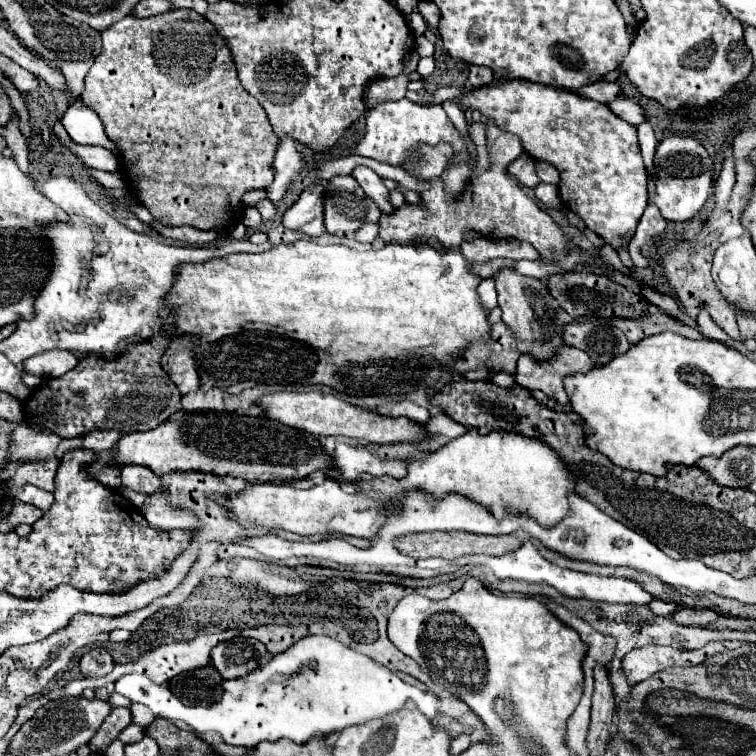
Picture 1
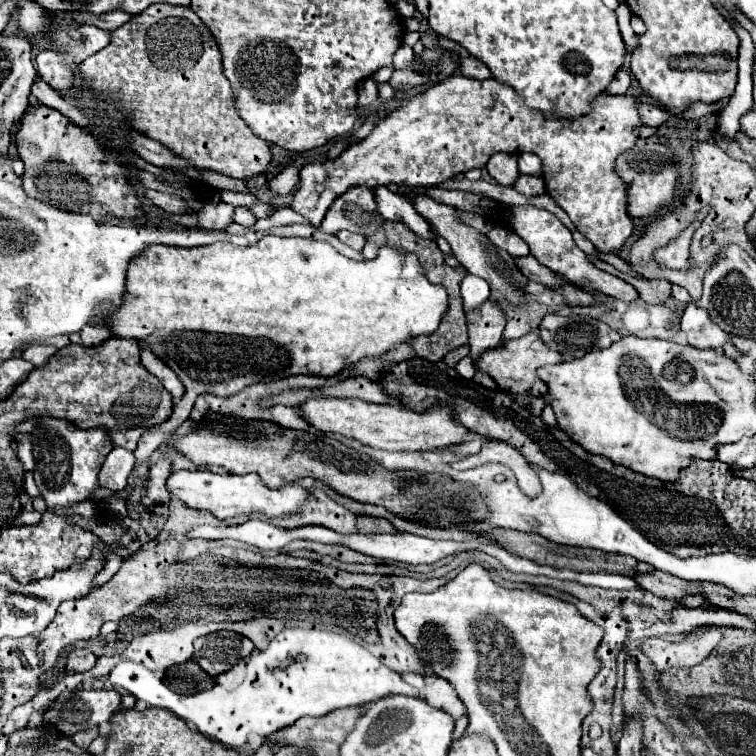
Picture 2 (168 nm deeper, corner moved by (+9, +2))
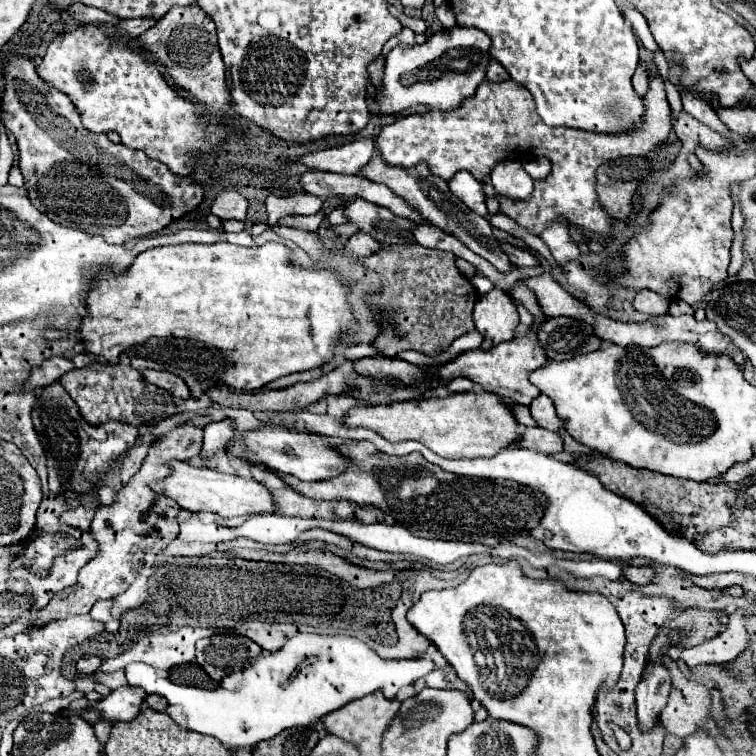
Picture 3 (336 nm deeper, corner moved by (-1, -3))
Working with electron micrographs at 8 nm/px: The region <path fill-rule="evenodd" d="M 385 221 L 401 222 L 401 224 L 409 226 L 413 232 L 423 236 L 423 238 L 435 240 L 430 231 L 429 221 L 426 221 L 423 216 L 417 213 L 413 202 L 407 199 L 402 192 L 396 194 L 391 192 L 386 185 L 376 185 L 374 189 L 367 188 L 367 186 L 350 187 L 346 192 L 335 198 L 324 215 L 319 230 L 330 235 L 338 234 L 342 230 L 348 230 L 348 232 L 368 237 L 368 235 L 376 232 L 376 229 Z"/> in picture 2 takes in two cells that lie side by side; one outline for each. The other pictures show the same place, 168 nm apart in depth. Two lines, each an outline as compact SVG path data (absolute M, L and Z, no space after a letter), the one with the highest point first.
M376 185L373 193L377 210L384 221L401 222L423 238L435 240L430 231L429 221L417 213L413 202L407 199L404 193L395 194L386 185Z
M352 186L335 198L324 215L319 230L330 235L348 230L368 237L384 222L377 210L373 189Z

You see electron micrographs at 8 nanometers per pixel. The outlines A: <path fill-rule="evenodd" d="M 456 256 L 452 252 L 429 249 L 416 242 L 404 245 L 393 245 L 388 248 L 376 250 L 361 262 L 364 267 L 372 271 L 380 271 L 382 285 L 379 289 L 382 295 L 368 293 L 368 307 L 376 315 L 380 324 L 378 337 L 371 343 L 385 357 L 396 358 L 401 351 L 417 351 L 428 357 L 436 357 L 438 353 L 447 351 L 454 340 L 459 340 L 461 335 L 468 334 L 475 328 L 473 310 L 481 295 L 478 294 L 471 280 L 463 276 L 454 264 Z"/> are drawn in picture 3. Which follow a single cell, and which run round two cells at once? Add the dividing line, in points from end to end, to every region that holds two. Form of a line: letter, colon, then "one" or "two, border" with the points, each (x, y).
A: one

